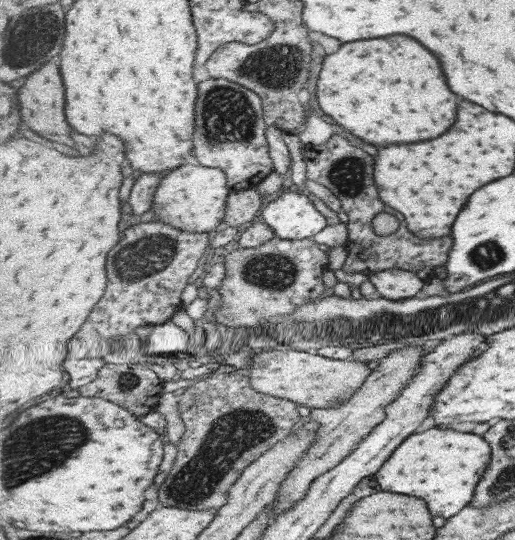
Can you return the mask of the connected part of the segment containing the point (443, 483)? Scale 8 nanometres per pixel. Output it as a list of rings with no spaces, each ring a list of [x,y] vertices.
[[[434,427],[424,433],[410,435],[410,439],[406,439],[406,443],[394,451],[390,461],[384,463],[374,479],[384,491],[420,497],[430,503],[430,511],[434,511],[434,515],[450,519],[458,515],[460,509],[470,505],[490,459],[492,449],[480,435]]]

